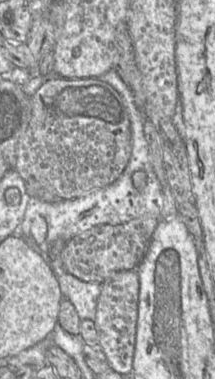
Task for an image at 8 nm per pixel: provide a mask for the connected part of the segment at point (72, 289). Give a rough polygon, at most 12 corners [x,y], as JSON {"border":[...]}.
{"border":[[60,258],[48,264],[80,320],[94,321],[101,284],[69,274]]}

